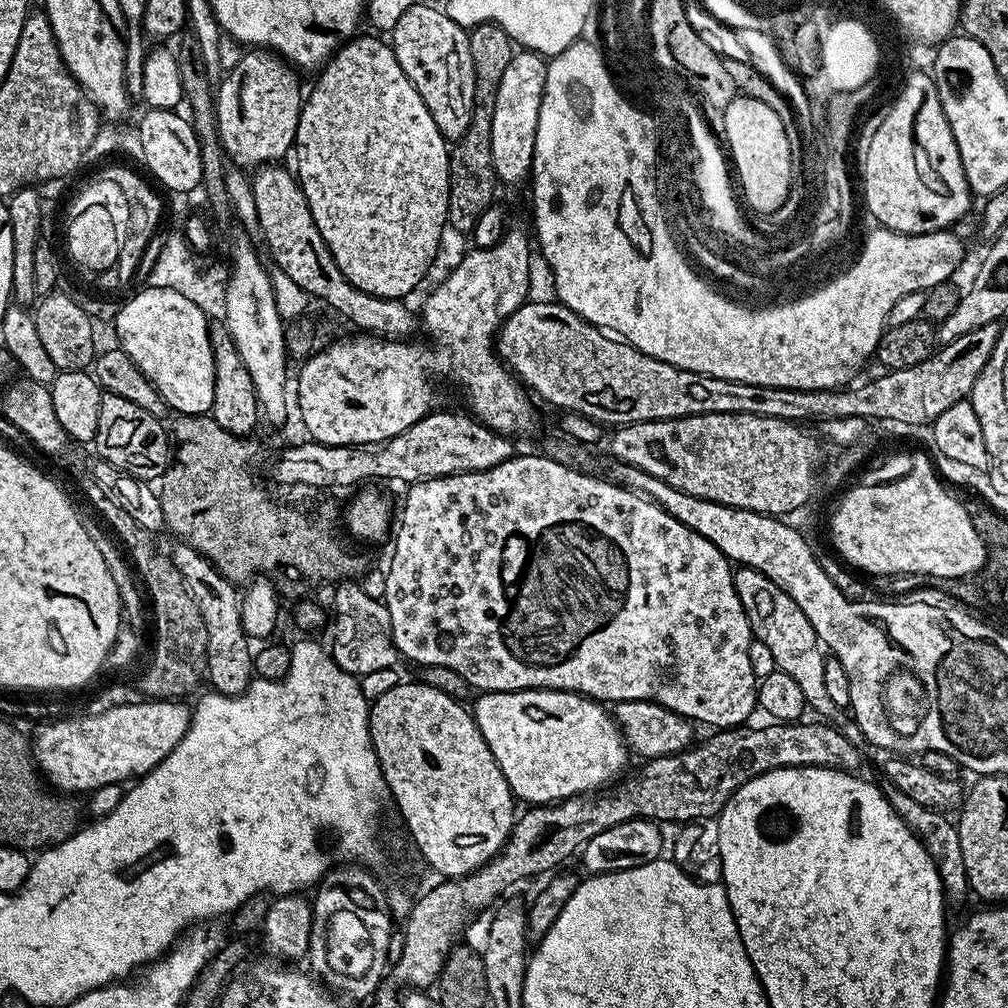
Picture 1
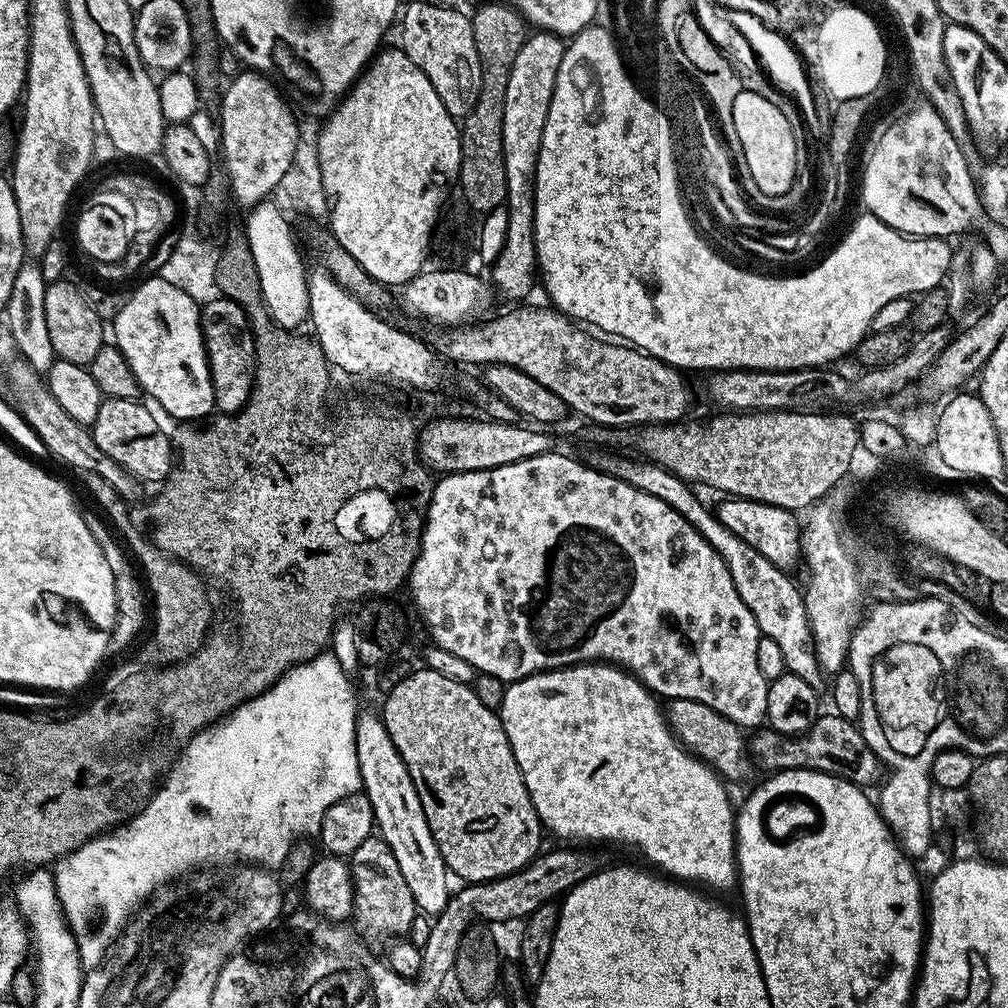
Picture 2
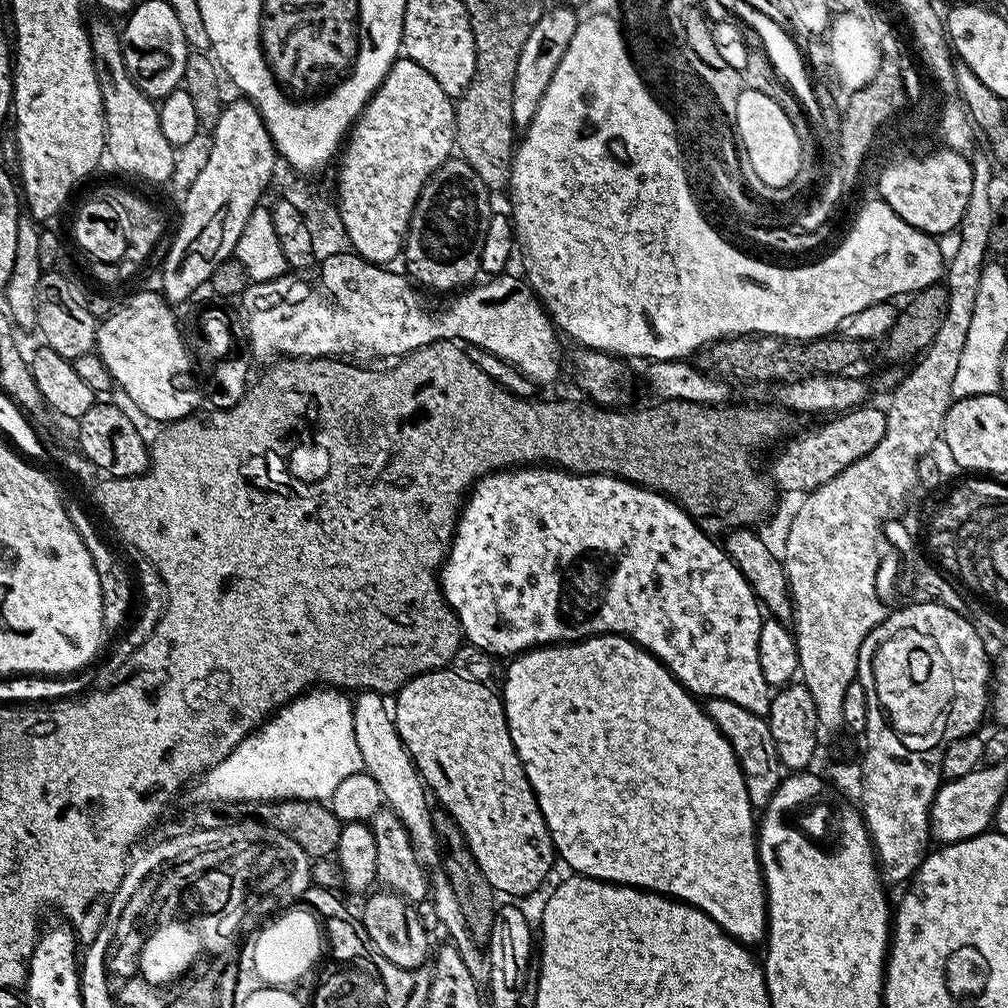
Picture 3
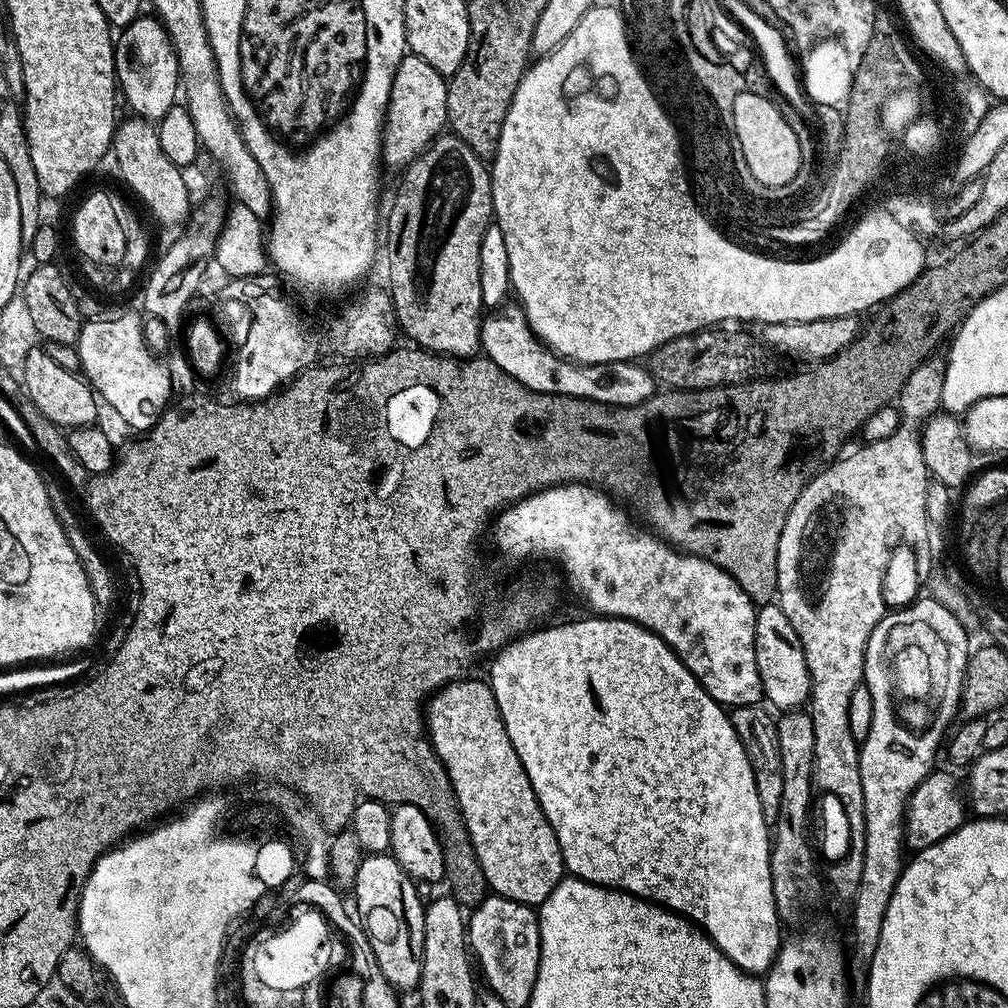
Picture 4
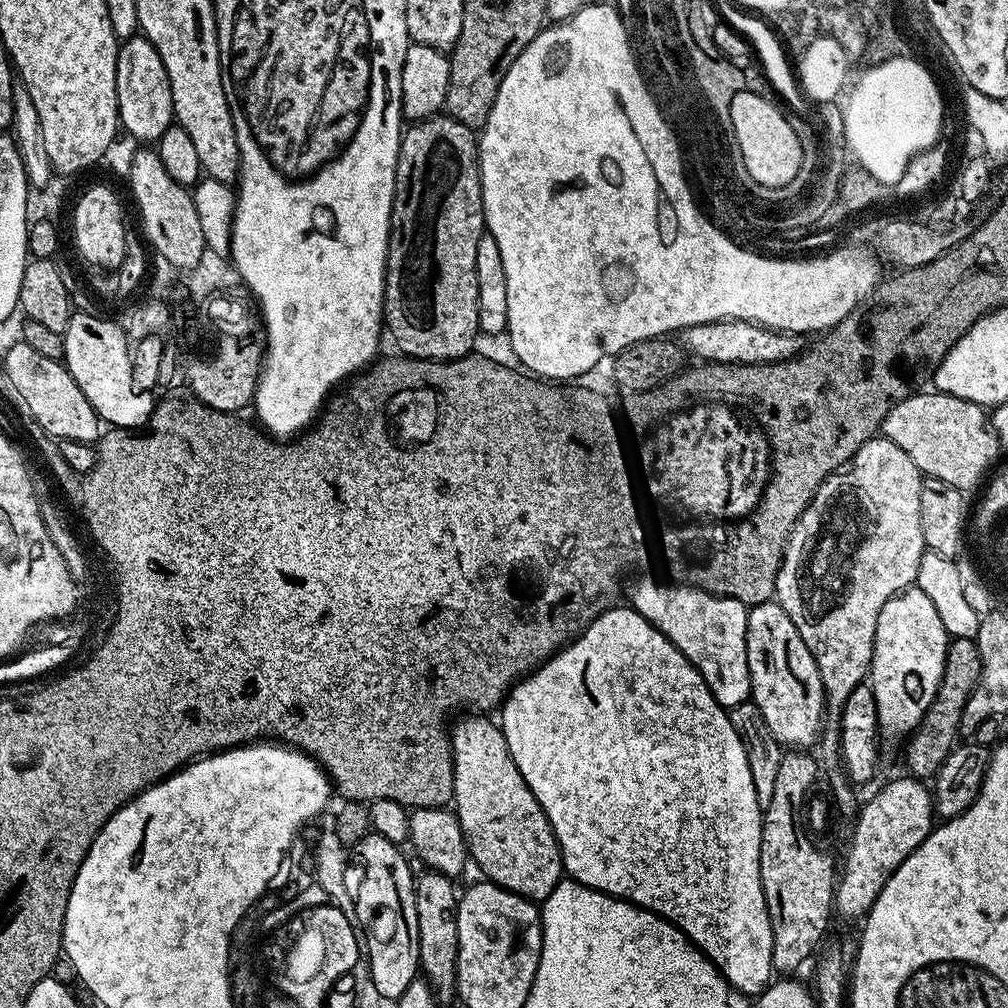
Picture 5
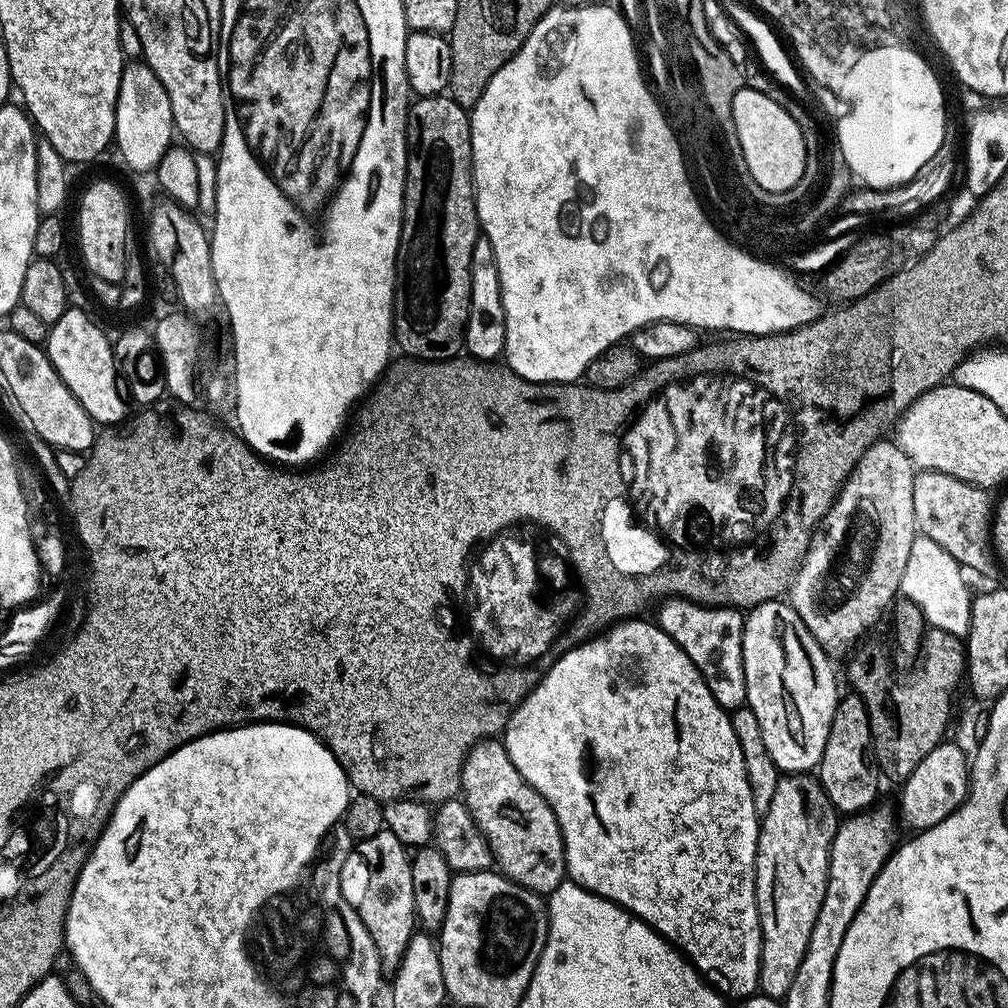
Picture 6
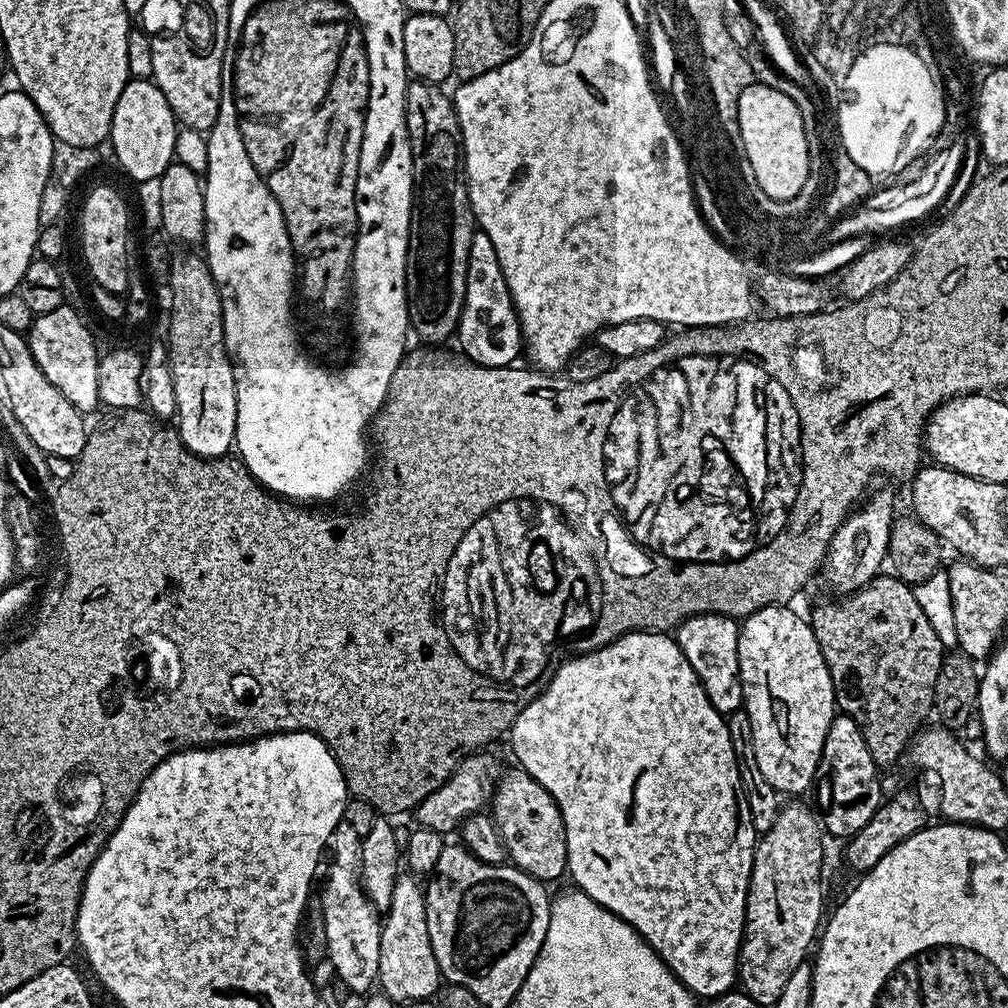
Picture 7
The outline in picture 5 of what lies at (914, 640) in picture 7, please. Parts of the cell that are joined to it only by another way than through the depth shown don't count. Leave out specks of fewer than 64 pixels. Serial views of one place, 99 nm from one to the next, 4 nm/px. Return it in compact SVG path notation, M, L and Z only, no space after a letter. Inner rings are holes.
M953 639L948 646L948 657L942 674L942 682L934 702L926 710L920 727L907 737L908 749L904 752L904 760L908 763L907 771L917 778L932 778L954 748L952 739L957 739L960 726L960 715L967 704L976 683L979 682L982 662L975 639Z

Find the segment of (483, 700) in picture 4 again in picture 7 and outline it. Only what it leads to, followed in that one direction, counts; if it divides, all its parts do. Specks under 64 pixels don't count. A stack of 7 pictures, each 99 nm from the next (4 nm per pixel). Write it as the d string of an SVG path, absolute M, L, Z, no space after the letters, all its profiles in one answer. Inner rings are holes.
M519 766L513 769L495 781L490 797L492 821L500 832L507 859L515 867L541 882L556 880L565 875L568 867L564 819L554 798L530 773Z

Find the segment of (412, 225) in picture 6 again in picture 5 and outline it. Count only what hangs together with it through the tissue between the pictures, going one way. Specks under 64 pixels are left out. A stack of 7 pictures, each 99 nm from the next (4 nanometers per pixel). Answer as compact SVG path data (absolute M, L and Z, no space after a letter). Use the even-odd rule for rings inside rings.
M437 114L426 120L415 121L412 129L403 133L400 153L396 159L396 189L392 199L392 231L388 234L388 267L384 273L384 324L392 331L396 344L405 356L416 356L419 360L451 360L454 353L468 354L473 351L476 336L481 335L478 322L478 242L486 235L484 227L484 203L480 185L480 158L478 136L453 116Z

